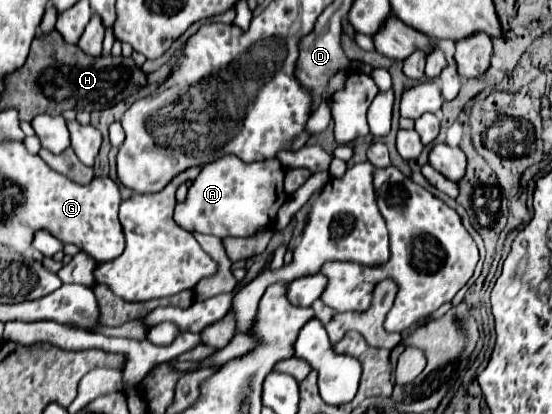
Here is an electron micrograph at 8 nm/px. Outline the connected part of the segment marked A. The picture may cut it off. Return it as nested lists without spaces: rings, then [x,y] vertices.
[[[226,156],[204,166],[188,188],[186,202],[178,202],[174,220],[188,232],[202,232],[218,238],[250,238],[264,232],[268,224],[276,222],[276,214],[288,198],[282,184],[284,166],[278,158],[246,164],[240,158]]]

